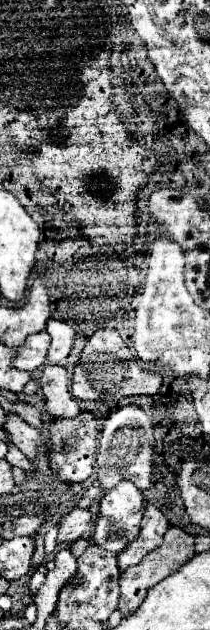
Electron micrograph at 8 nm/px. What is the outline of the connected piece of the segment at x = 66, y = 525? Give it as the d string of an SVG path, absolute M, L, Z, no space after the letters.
M72 509L68 515L60 519L60 531L58 531L58 543L74 543L82 537L82 533L94 523L90 523L90 511L88 509Z

